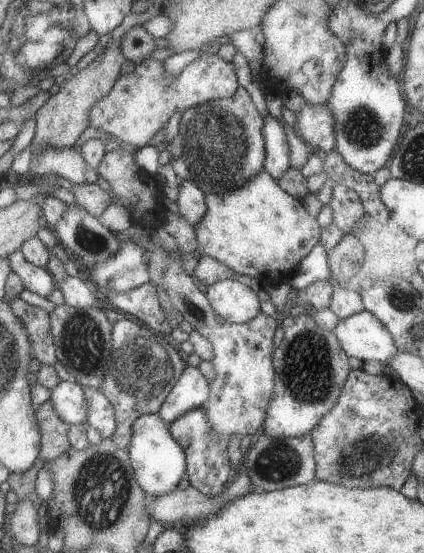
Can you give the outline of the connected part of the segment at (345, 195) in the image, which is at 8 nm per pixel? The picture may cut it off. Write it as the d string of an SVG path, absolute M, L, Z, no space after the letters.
M338 184L331 188L331 197L327 205L333 212L334 222L345 227L342 228L344 234L352 234L352 230L347 227L354 225L357 219L365 214L359 196L352 189Z

